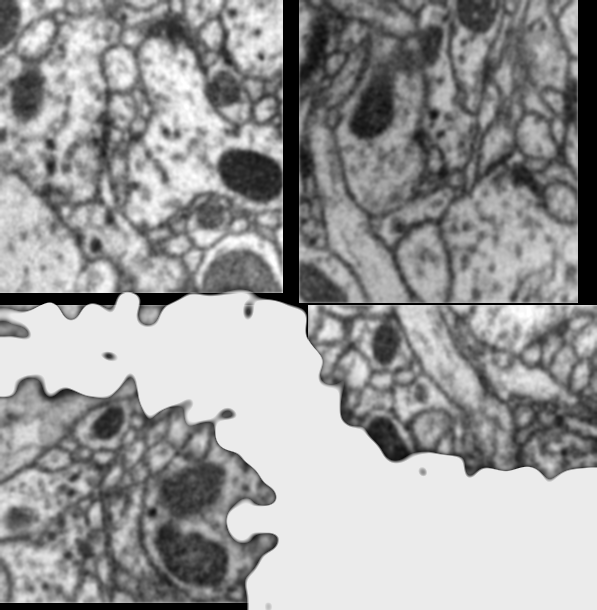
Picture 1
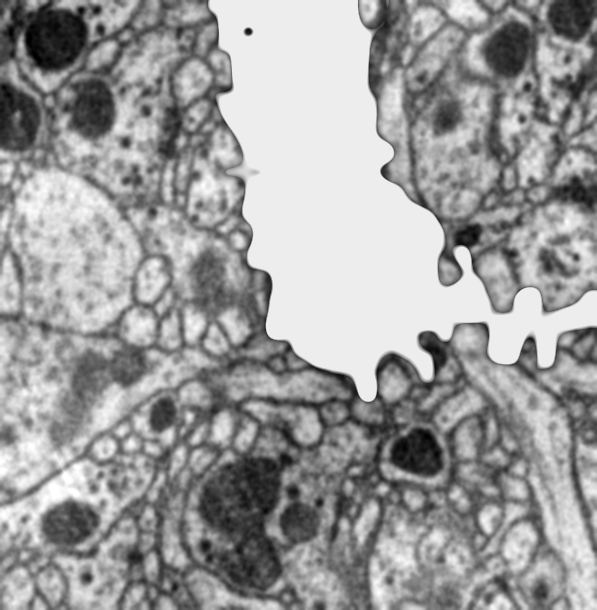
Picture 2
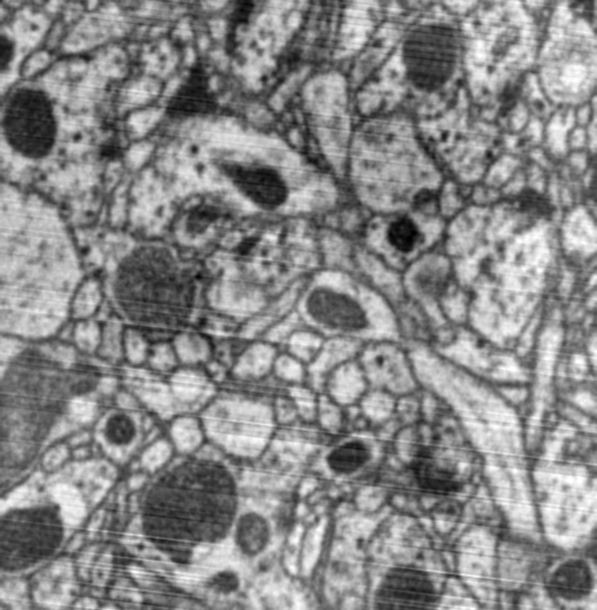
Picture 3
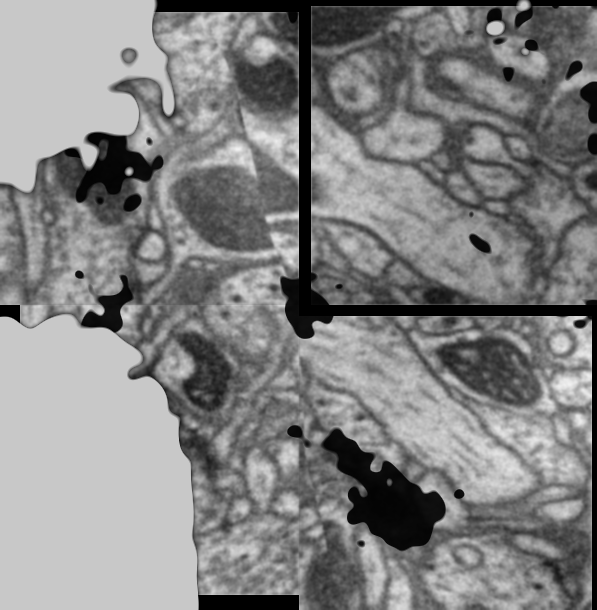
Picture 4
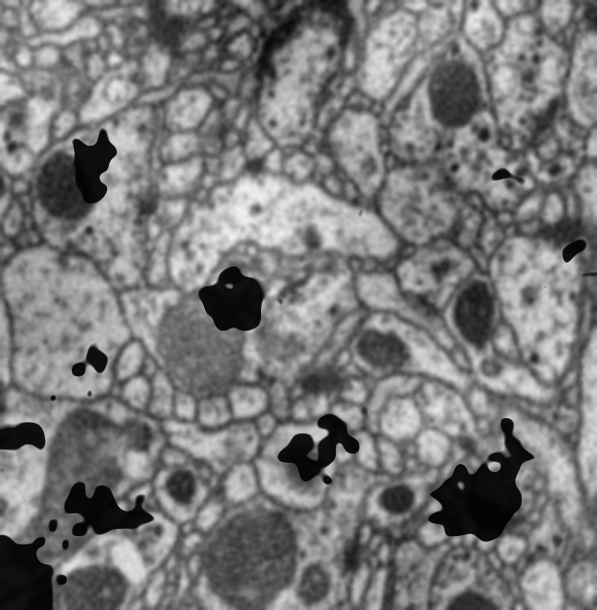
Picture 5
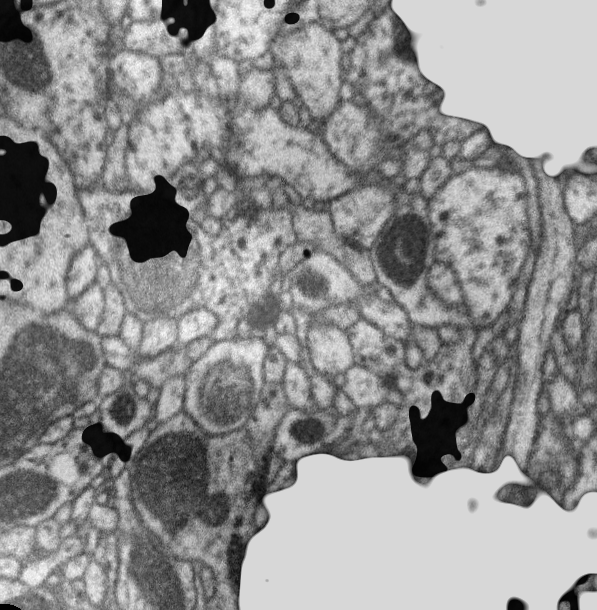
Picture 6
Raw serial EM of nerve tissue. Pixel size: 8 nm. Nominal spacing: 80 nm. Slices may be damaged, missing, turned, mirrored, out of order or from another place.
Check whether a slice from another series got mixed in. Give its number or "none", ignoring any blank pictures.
4

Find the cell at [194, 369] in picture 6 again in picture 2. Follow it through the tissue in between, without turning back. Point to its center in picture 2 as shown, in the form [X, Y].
[303, 424]

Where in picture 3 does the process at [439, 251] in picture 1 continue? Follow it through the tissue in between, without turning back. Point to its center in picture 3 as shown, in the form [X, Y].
[455, 303]

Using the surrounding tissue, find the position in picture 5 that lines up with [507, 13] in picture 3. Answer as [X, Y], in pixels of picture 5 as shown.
[535, 40]

